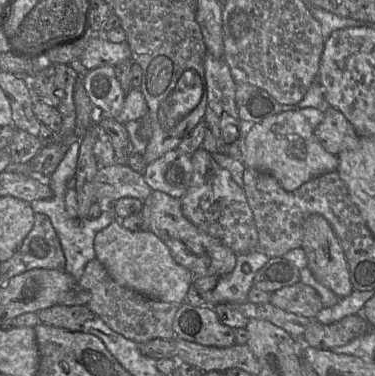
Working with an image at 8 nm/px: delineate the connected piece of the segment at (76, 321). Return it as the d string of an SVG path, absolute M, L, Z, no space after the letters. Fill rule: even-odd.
M60 304L43 309L37 314L40 323L70 332L81 331L85 322L96 316L87 305L64 306Z

